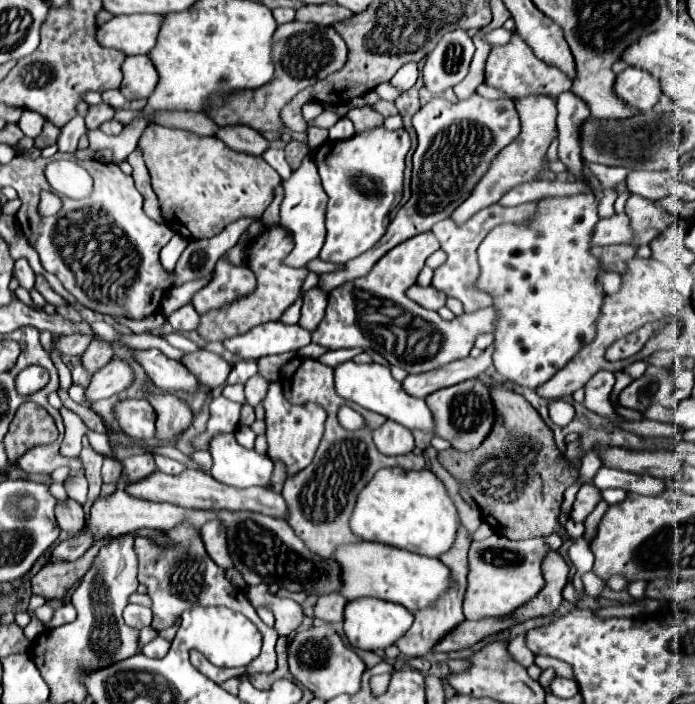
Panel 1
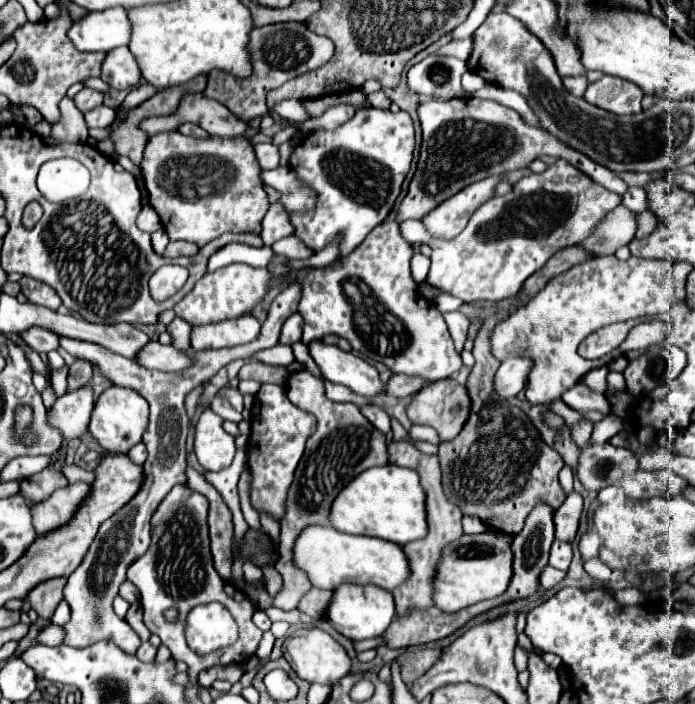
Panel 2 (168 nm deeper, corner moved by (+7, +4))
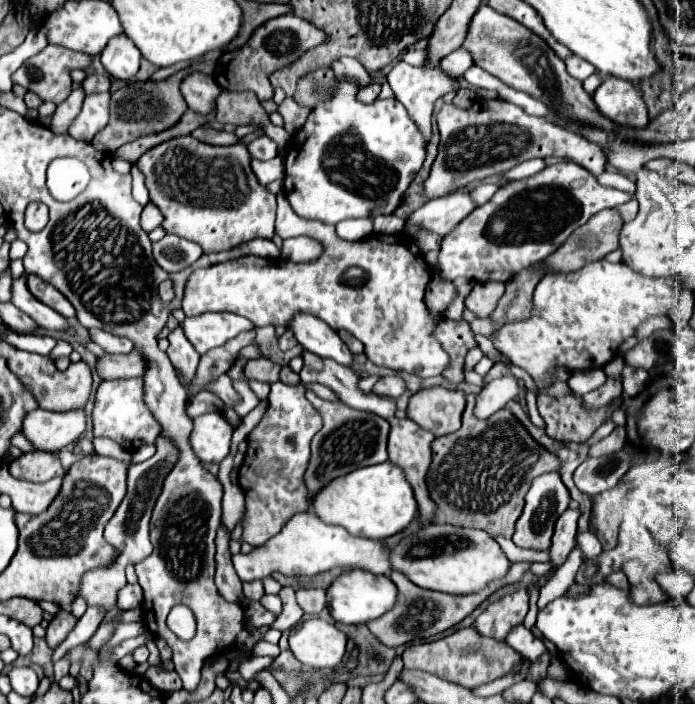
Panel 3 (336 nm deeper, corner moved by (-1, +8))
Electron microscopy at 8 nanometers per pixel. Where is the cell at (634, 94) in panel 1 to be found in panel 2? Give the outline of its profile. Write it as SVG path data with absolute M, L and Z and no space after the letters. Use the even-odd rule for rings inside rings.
M603 76L597 82L591 82L585 100L593 106L599 106L603 110L615 112L615 114L635 114L641 110L643 90L629 80L615 78L615 76Z

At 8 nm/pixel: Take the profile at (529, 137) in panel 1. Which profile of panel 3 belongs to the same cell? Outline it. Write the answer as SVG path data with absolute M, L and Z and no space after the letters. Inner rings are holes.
M465 192L441 196L435 200L429 200L419 210L415 210L407 220L403 230L411 228L413 224L419 224L427 228L429 232L435 232L439 236L447 236L467 214L475 210L473 200Z

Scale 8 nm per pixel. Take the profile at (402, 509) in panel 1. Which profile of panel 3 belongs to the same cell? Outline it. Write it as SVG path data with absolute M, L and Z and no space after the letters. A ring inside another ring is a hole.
M391 462L359 468L339 480L331 480L319 496L311 496L311 506L325 524L343 526L349 534L371 540L383 540L405 530L417 512L417 502L403 470Z

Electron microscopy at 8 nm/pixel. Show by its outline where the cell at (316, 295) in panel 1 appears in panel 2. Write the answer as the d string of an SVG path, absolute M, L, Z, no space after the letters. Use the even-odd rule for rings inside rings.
M295 312L295 314L291 314L291 316L287 318L287 322L283 324L279 342L281 342L281 344L293 344L293 342L301 340L301 330L303 330L303 318Z

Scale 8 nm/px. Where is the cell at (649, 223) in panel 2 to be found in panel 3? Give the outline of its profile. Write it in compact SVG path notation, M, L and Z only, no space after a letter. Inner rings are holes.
M631 198L631 200L629 200L629 202L625 202L623 206L617 206L615 210L619 212L619 216L621 216L625 222L629 222L629 220L633 220L633 218L635 218L635 214L637 214L637 200L635 200L635 198Z

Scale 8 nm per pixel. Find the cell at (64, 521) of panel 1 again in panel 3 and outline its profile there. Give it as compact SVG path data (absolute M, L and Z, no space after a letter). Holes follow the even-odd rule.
M29 452L21 454L9 464L9 474L13 478L31 480L31 482L47 482L55 476L63 476L65 468L61 466L55 454L45 452Z

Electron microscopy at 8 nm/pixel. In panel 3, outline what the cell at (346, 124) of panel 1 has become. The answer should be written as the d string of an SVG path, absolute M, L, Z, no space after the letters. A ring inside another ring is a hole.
M373 80L373 84L369 84L369 86L365 86L365 88L359 90L359 96L357 98L361 102L373 102L373 100L377 100L379 92L381 92L381 82L379 80Z

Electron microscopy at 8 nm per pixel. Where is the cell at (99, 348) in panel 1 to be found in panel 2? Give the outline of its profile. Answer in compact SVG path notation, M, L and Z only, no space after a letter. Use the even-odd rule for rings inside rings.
M77 358L69 368L69 376L67 376L69 390L77 390L83 384L89 384L91 376L93 376L93 364L89 360L79 360Z

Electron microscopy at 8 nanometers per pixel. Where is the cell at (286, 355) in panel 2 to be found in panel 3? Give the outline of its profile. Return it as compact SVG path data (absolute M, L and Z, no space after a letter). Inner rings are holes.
M303 352L303 360L305 364L299 372L301 382L319 382L329 386L333 392L339 394L341 402L351 408L377 414L381 418L395 416L395 404L389 398L375 396L373 392L365 394L357 388L359 378L353 374L351 368L343 368L339 362L315 356L311 352Z

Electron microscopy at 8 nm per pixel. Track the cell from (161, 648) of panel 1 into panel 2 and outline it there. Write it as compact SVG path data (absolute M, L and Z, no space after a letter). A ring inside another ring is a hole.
M143 642L143 644L139 646L139 650L137 650L137 658L143 660L143 662L151 662L151 660L155 660L155 654L157 654L157 648L151 646L149 642Z

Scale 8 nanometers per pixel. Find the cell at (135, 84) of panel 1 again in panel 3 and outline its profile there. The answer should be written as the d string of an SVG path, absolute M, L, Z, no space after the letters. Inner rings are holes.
M123 34L107 42L107 48L101 52L101 64L105 70L121 80L133 80L141 62L141 52L137 46Z

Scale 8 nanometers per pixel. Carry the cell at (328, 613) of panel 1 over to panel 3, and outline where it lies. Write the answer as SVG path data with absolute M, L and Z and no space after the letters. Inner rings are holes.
M297 590L297 604L307 614L319 614L327 604L325 590Z

